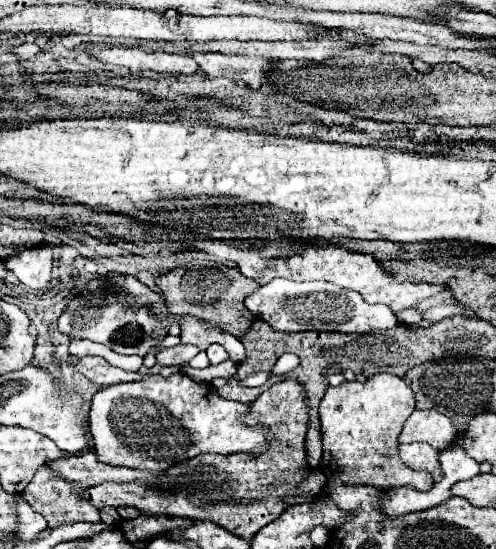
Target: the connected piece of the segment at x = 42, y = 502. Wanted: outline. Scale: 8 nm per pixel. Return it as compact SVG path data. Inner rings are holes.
M47 464L41 466L33 480L27 484L27 488L23 490L23 498L31 504L31 508L35 508L35 512L39 512L49 528L55 528L55 526L61 526L61 524L73 524L73 522L99 522L101 516L99 516L99 510L83 498L83 492L87 490L89 486L85 484L73 484L65 478L61 478L55 470L51 470Z

